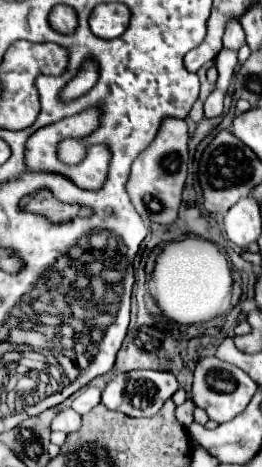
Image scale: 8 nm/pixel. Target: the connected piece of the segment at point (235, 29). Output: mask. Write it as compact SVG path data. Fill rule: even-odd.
M238 19L228 21L226 31L224 31L224 49L240 49L244 45L244 33L242 33L242 25Z

